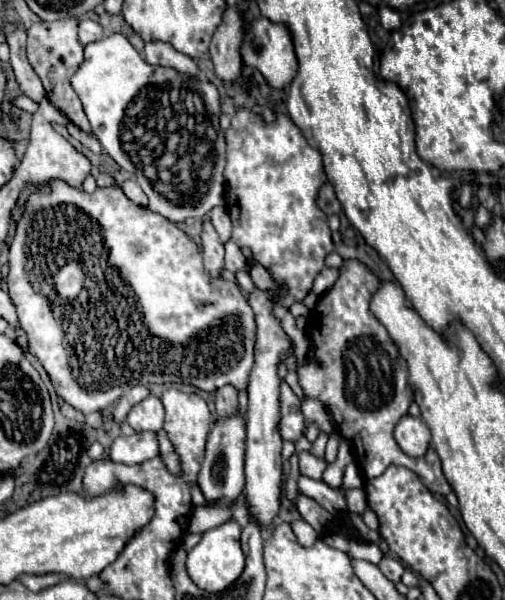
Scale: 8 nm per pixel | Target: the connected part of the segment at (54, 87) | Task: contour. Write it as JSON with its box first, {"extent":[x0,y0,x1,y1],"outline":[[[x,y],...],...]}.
{"extent":[27,18,89,132],"outline":[[[67,18],[67,20],[59,20],[59,22],[35,22],[27,30],[27,34],[29,34],[27,58],[29,58],[29,64],[33,66],[33,70],[37,72],[37,76],[41,78],[41,82],[47,90],[47,98],[61,112],[65,112],[73,124],[77,124],[81,130],[89,132],[89,122],[83,112],[81,100],[77,98],[77,94],[73,92],[73,88],[69,84],[69,78],[75,74],[75,70],[83,62],[83,46],[77,42],[77,20]]]}

